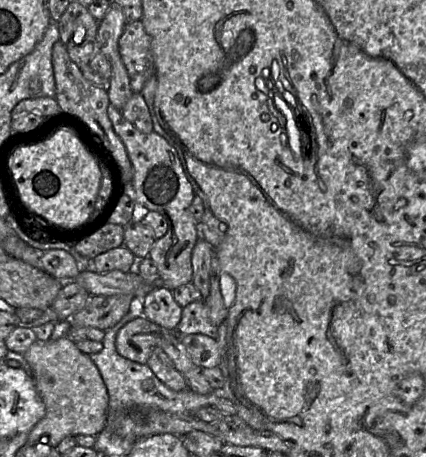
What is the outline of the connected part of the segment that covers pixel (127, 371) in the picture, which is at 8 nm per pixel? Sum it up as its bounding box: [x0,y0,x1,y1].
[89,309,219,415]

